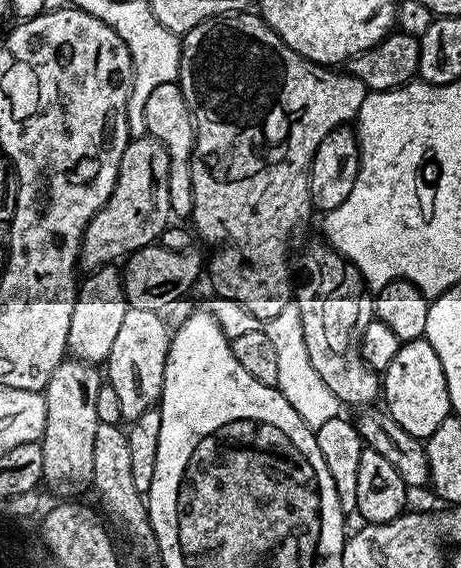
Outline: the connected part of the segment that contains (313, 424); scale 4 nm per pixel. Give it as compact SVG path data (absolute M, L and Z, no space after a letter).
M213 298L210 304L212 316L221 325L228 325L228 322L236 315L235 333L250 333L250 329L261 329L270 337L270 345L274 345L274 353L278 353L278 381L276 387L290 401L294 413L302 417L302 421L310 428L318 428L326 425L326 421L337 418L341 414L342 404L338 397L330 389L326 389L326 381L314 373L314 365L310 365L308 354L306 353L306 341L302 337L302 321L295 313L285 313L273 319L262 320L254 317L244 310L242 305L238 305L229 299Z

